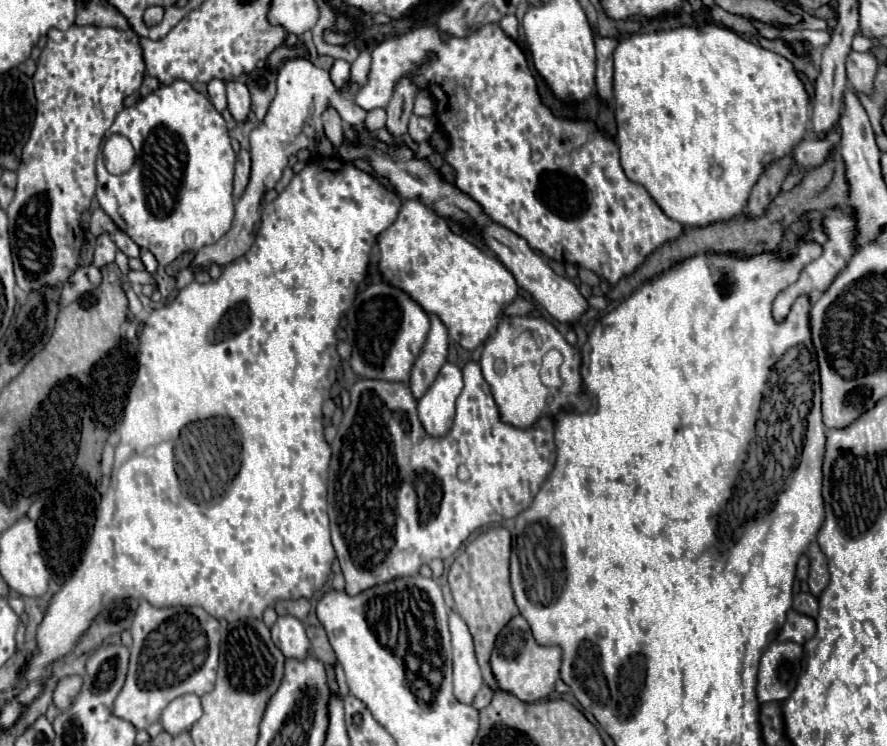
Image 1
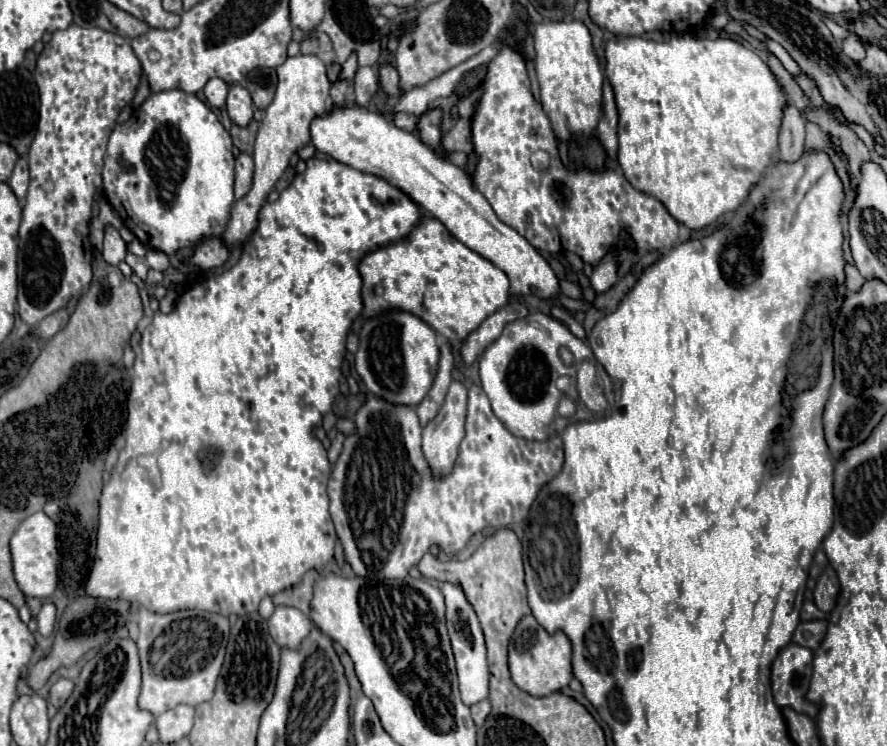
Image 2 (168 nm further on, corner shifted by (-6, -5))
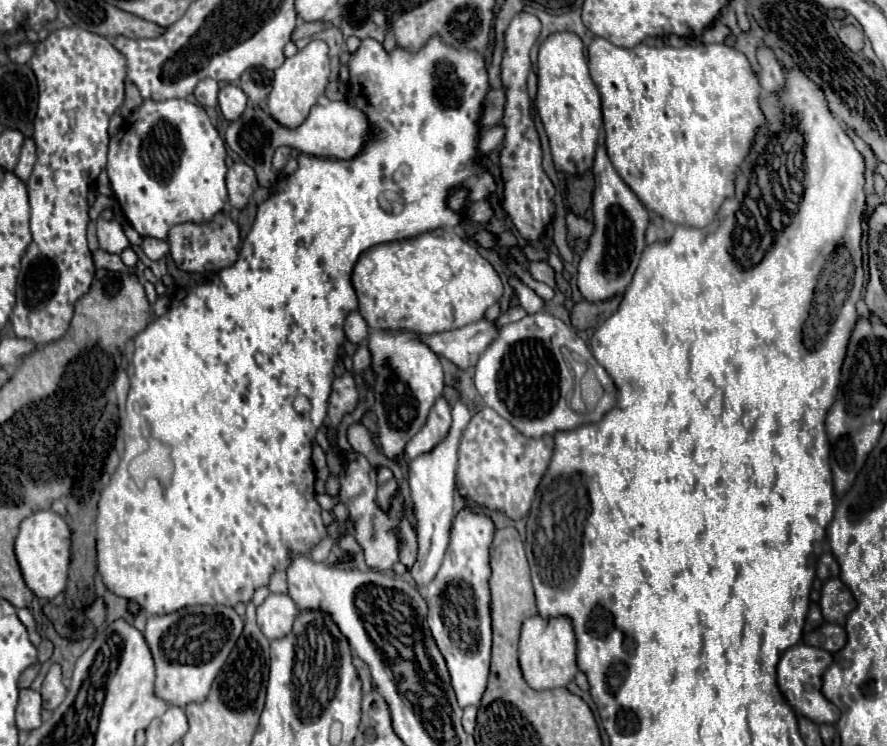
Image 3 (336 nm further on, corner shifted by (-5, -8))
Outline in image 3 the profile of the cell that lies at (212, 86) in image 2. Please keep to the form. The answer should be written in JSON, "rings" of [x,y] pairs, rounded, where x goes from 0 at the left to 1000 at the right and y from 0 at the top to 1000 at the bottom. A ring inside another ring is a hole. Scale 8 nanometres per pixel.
{"rings":[[[232,105],[232,107],[223,110],[223,115],[221,115],[221,121],[219,121],[219,129],[221,129],[221,134],[223,134],[228,142],[239,142],[239,145],[244,145],[244,142],[246,142],[246,121],[248,121],[246,110],[239,107],[239,105]]]}

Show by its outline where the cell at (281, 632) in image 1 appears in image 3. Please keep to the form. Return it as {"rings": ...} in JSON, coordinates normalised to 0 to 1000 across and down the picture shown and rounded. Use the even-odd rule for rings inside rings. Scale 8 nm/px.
{"rings":[[[304,796],[295,812],[289,815],[291,839],[302,858],[313,858],[327,850],[331,831],[336,828],[336,815],[331,804],[322,796]]]}

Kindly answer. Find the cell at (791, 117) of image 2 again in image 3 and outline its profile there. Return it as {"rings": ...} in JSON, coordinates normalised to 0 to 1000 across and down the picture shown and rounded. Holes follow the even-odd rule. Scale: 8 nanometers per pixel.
{"rings":[[[857,64],[855,83],[859,88],[857,113],[859,113],[861,123],[864,126],[879,126],[879,121],[884,118],[884,99],[882,99],[882,91],[879,91],[873,70],[866,64]]]}

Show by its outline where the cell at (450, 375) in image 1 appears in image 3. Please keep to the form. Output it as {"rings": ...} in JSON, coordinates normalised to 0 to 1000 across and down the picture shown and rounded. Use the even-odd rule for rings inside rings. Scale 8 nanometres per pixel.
{"rings":[[[514,539],[510,544],[510,571],[505,582],[485,603],[474,609],[462,619],[462,633],[460,633],[460,649],[462,649],[462,665],[467,673],[467,692],[469,692],[469,716],[471,716],[471,751],[467,761],[462,764],[464,775],[469,777],[471,786],[483,783],[501,748],[501,740],[507,727],[507,705],[510,705],[510,692],[512,692],[512,635],[514,635],[514,619],[516,619],[516,595],[521,587],[523,574],[530,566],[530,550],[521,542]]]}

